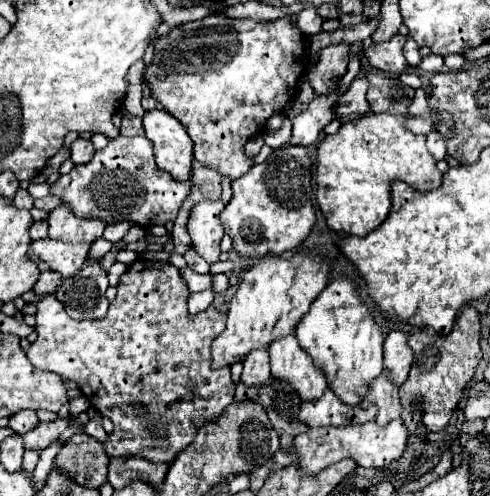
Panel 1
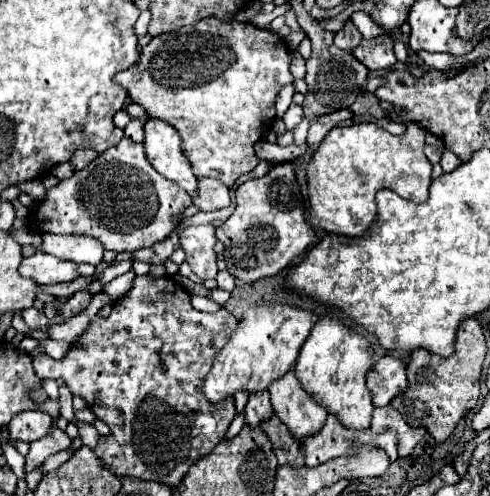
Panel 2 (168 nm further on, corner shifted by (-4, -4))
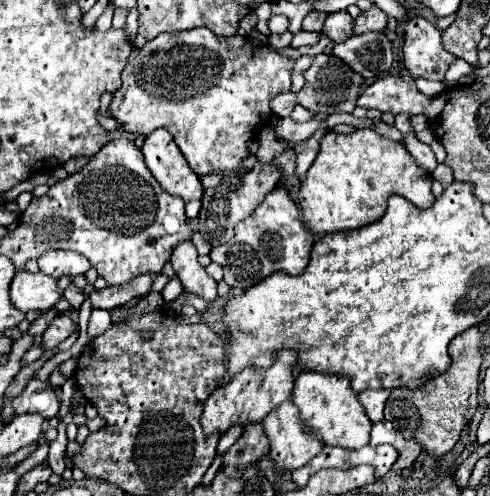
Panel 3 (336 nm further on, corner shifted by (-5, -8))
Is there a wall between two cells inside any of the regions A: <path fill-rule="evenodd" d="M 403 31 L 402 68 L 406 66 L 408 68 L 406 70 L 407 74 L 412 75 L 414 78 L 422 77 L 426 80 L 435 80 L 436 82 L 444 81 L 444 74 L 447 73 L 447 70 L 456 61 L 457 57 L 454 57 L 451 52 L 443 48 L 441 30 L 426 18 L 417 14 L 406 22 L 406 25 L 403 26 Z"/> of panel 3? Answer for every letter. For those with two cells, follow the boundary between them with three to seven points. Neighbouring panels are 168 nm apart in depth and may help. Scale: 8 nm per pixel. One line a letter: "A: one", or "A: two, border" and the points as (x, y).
A: one

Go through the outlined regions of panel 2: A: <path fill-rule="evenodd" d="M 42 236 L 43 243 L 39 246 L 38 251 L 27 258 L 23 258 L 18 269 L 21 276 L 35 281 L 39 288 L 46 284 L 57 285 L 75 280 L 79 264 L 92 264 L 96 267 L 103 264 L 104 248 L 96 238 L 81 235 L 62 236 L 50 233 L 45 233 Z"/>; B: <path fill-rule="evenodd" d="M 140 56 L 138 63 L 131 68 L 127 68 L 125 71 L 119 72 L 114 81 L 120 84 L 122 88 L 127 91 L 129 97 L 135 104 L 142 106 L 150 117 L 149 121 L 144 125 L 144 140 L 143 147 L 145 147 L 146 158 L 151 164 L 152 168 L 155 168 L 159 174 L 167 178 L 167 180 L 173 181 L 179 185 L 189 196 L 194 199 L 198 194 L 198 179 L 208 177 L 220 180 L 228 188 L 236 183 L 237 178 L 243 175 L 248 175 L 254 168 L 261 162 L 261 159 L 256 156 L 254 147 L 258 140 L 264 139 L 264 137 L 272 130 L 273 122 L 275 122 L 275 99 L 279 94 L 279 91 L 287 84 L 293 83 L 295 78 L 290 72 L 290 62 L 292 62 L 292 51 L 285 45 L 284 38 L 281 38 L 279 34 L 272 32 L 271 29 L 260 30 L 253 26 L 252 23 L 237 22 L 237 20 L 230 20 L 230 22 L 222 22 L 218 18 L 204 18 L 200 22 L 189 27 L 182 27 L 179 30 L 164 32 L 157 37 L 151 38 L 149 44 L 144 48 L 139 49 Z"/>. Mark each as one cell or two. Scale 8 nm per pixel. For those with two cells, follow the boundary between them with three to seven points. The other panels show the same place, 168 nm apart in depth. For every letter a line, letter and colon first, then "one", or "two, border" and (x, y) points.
A: two, border (38, 251), (50, 253), (60, 259), (71, 260), (77, 265)
B: two, border (150, 118), (166, 121), (178, 133), (180, 150), (190, 163), (192, 173), (198, 178)

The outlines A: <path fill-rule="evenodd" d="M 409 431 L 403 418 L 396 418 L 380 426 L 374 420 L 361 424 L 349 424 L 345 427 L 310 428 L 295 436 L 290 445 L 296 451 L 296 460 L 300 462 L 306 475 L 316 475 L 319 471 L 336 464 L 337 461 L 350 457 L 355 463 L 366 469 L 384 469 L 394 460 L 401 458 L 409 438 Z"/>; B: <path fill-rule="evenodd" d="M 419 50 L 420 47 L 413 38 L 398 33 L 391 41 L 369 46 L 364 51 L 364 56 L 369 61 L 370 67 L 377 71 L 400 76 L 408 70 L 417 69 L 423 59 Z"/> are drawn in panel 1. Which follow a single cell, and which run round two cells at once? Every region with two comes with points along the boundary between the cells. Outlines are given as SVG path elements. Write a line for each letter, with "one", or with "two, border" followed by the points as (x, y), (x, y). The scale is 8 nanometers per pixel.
A: one
B: two, border (408, 37), (402, 47), (402, 54), (411, 69)

